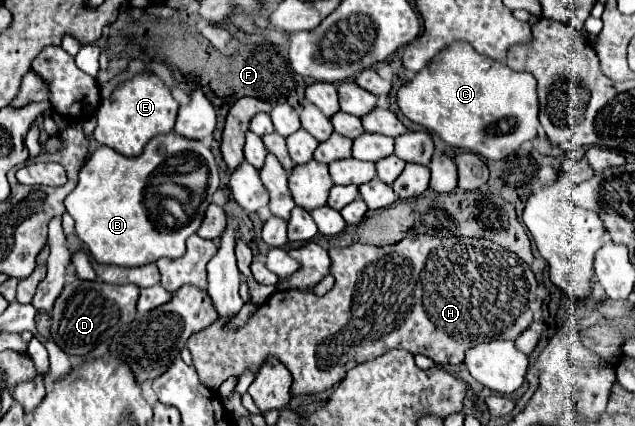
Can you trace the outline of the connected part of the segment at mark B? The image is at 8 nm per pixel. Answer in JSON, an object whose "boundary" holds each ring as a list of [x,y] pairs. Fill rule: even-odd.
{"boundary":[[[194,90],[190,94],[190,102],[178,110],[178,120],[174,126],[174,132],[178,134],[170,132],[154,136],[146,144],[144,152],[134,158],[122,156],[108,146],[100,146],[94,154],[90,154],[86,166],[80,170],[78,186],[66,198],[66,210],[76,220],[76,234],[90,248],[96,262],[114,266],[144,266],[162,256],[180,258],[186,252],[186,238],[198,230],[206,212],[206,204],[212,202],[212,198],[186,198],[186,204],[176,204],[178,212],[172,214],[170,210],[164,210],[164,204],[170,196],[160,194],[160,176],[170,176],[170,166],[176,166],[174,170],[178,170],[178,166],[186,164],[208,164],[210,178],[216,178],[218,170],[214,156],[206,156],[210,148],[206,148],[202,142],[194,142],[212,134],[214,128],[216,112],[212,102],[202,90]]]}

